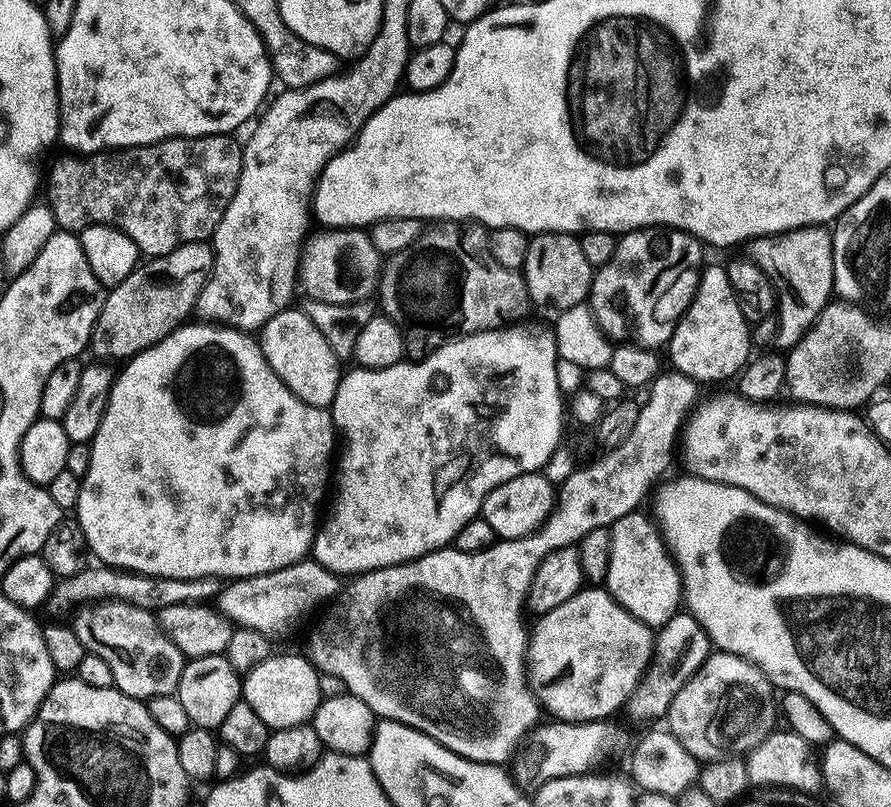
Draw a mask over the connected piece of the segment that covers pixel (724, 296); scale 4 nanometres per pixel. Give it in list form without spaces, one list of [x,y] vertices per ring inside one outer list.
[[[723,263],[710,264],[701,271],[694,298],[666,345],[671,367],[697,382],[735,377],[754,352],[750,320],[744,317],[745,305],[730,282],[727,267]]]

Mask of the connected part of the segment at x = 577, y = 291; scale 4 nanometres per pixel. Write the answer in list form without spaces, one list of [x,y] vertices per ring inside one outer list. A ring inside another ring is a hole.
[[[542,232],[533,235],[528,242],[522,275],[528,287],[528,299],[533,305],[545,304],[548,308],[563,310],[570,306],[578,306],[589,299],[592,290],[594,269],[586,262],[586,254],[582,254],[579,239],[570,232]]]

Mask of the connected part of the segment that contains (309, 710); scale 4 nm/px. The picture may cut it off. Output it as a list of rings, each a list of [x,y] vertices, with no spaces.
[[[273,654],[266,662],[254,666],[242,680],[242,699],[262,718],[271,729],[289,728],[309,723],[316,715],[322,693],[321,673],[307,655],[279,656]]]

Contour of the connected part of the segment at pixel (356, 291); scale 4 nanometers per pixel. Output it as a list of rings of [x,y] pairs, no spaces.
[[[324,230],[316,241],[303,249],[298,269],[298,284],[304,296],[318,302],[353,304],[368,300],[379,289],[382,254],[364,230]]]

